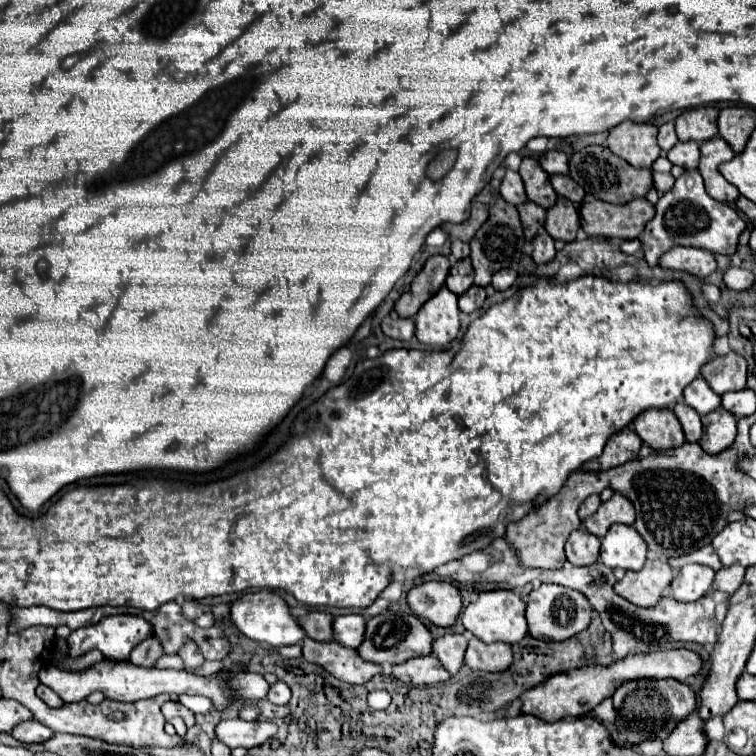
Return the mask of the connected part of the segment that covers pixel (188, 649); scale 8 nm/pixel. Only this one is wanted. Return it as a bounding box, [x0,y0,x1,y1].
[179,641,203,671]

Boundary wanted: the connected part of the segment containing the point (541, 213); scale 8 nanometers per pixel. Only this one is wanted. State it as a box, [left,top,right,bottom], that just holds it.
[517,201,545,241]

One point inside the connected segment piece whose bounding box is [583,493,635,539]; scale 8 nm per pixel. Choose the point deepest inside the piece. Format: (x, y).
(618, 509)

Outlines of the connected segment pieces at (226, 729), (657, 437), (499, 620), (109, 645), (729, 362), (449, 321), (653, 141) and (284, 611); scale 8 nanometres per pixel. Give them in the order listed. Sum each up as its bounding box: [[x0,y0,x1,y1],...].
[[217,719,277,749],[633,409,685,451],[461,589,527,643],[67,615,151,661],[701,351,747,395],[415,287,459,347],[607,121,661,169],[231,591,305,649]]

